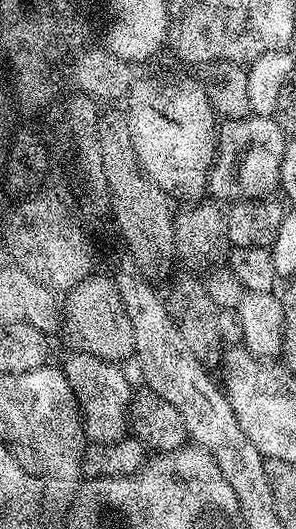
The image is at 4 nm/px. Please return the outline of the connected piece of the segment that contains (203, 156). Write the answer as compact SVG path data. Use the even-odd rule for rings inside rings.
M139 77L124 99L124 117L128 132L132 135L132 148L136 148L136 160L140 168L156 184L182 204L194 204L207 193L210 167L216 153L216 115L208 96L193 77L190 78L146 78Z

